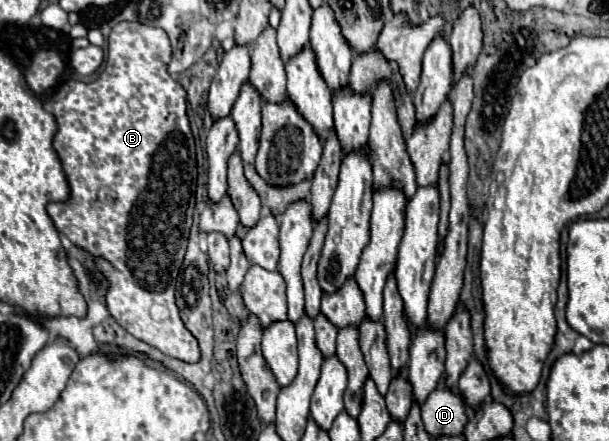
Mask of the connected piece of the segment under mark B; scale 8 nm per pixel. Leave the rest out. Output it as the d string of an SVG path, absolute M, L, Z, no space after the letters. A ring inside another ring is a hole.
M120 22L112 28L108 38L108 62L100 78L92 84L70 79L48 102L44 102L44 108L52 112L58 122L54 148L70 184L70 200L64 204L50 204L48 214L56 230L66 234L74 246L92 254L96 260L108 262L96 266L110 284L106 306L112 318L128 330L128 334L172 358L198 362L198 342L184 328L174 302L174 284L192 226L196 152L186 114L186 90L166 72L170 56L172 46L162 28L140 22ZM100 186L110 186L118 192L118 200L112 206L102 206L98 202L96 192Z

